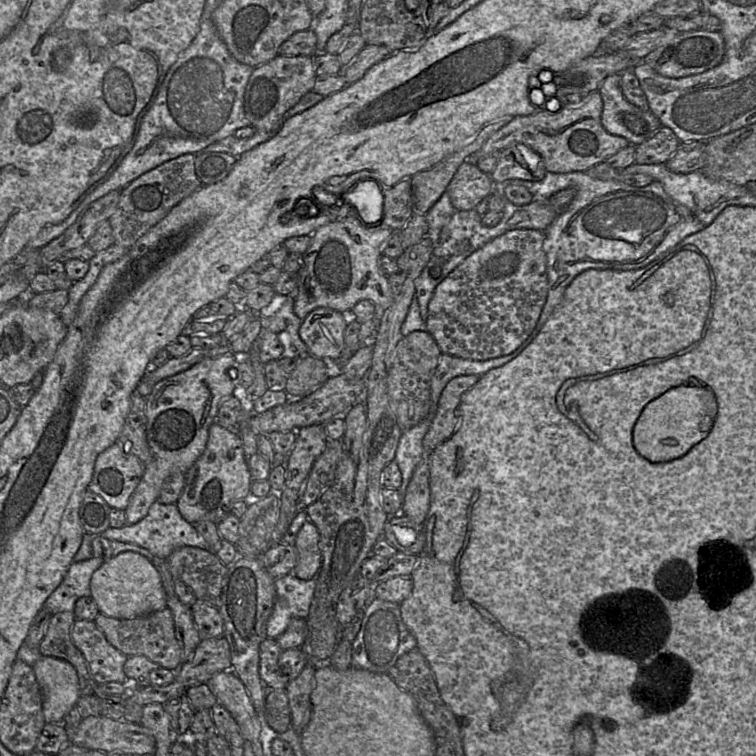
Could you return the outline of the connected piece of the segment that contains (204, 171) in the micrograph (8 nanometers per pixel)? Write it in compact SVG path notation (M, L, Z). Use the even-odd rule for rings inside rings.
M199 152L195 155L195 171L202 185L222 181L231 172L237 159L222 152Z

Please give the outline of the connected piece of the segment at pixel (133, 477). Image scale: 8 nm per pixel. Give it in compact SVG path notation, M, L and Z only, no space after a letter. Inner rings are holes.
M116 442L96 458L88 489L101 496L111 509L125 511L144 470L144 463L125 453Z

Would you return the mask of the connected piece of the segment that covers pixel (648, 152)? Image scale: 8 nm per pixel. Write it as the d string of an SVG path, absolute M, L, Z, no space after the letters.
M662 126L654 136L636 146L635 164L665 164L679 144L674 132Z

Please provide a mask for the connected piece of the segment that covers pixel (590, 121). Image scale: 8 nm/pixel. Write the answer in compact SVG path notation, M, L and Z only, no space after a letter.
M593 91L580 102L567 103L558 112L538 110L530 116L516 116L489 138L472 160L524 144L530 154L540 155L547 172L586 172L630 145L625 138L611 135L604 129L601 124L602 110L601 95Z

